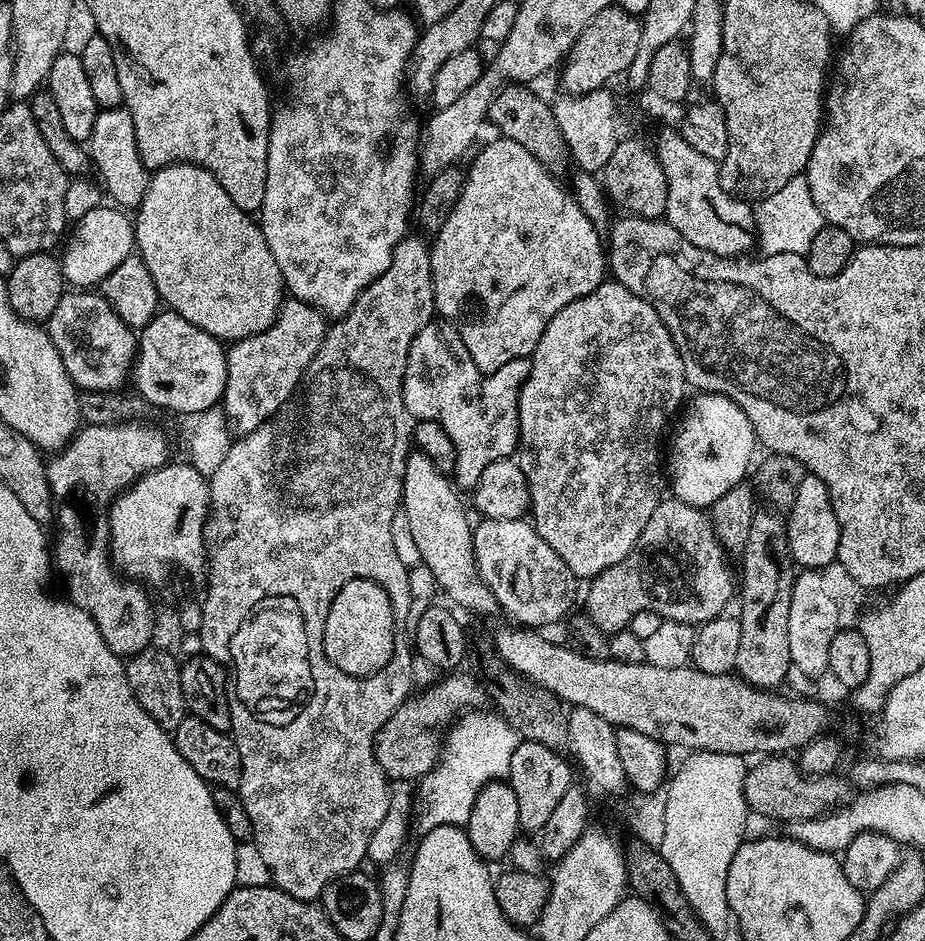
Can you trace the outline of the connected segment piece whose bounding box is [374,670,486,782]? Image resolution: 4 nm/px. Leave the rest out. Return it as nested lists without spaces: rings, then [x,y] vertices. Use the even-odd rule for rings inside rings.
[[[456,670],[445,676],[448,677],[430,685],[425,692],[417,691],[404,700],[402,706],[390,714],[386,726],[378,730],[374,758],[389,781],[419,782],[437,764],[445,735],[457,717],[469,710],[479,709],[483,705],[480,703],[485,703],[486,692],[477,677],[475,680],[467,676],[464,670]]]

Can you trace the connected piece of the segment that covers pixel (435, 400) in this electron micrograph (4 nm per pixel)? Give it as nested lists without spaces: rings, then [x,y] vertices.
[[[433,318],[429,324],[422,326],[418,334],[410,342],[410,354],[406,362],[406,374],[402,382],[402,398],[406,410],[416,420],[433,420],[442,426],[442,430],[450,438],[452,449],[456,455],[454,483],[457,489],[472,490],[486,466],[500,459],[509,458],[517,451],[520,443],[520,387],[530,374],[531,359],[525,358],[506,362],[497,372],[485,374],[474,366],[470,358],[470,350],[462,342],[458,330],[443,318]]]

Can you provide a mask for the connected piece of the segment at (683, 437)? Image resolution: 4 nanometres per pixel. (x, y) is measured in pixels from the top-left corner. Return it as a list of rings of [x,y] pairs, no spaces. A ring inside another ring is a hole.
[[[700,392],[693,396],[692,405],[690,400],[679,417],[680,425],[672,436],[672,449],[669,452],[667,449],[666,476],[672,479],[671,495],[675,499],[707,509],[718,502],[726,490],[741,483],[747,472],[749,475],[752,451],[758,448],[758,441],[750,418],[742,414],[729,396],[721,392]]]

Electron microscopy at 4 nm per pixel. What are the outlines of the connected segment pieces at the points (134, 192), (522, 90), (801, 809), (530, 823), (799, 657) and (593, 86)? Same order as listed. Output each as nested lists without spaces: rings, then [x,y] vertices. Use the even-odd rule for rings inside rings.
[[[100,108],[94,118],[94,126],[90,138],[86,142],[90,153],[90,164],[100,171],[99,183],[113,205],[121,210],[139,209],[140,203],[146,198],[150,170],[142,162],[138,154],[138,144],[134,134],[134,118],[130,118],[128,109]]]
[[[523,84],[504,85],[493,98],[487,119],[500,131],[497,133],[503,139],[518,142],[518,146],[526,146],[526,150],[530,150],[530,154],[534,154],[534,158],[538,158],[544,168],[553,174],[560,174],[560,171],[570,164],[566,138],[555,121],[553,105],[548,100],[539,100],[530,89],[531,87]]]
[[[772,754],[749,769],[744,779],[744,797],[751,813],[780,820],[782,824],[822,816],[845,803],[850,796],[850,784],[839,774],[814,776],[802,774],[797,763],[787,755]],[[849,790],[849,792],[848,792]]]
[[[533,740],[517,743],[510,760],[510,768],[506,780],[518,798],[518,822],[526,833],[539,834],[542,826],[550,819],[550,813],[558,807],[558,802],[566,790],[573,787],[573,765],[564,761],[561,753],[550,750]]]
[[[803,569],[799,571],[792,583],[790,615],[787,619],[787,629],[789,631],[789,645],[792,665],[799,668],[802,673],[815,680],[821,679],[821,675],[828,672],[830,645],[834,640],[834,634],[839,632],[842,624],[840,624],[841,605],[827,594],[822,587],[822,578],[820,572],[815,569]]]
[[[610,6],[582,30],[582,34],[574,42],[563,61],[565,93],[573,96],[582,95],[584,92],[603,89],[615,76],[623,77],[637,53],[640,41],[641,21],[635,15],[618,6]]]

